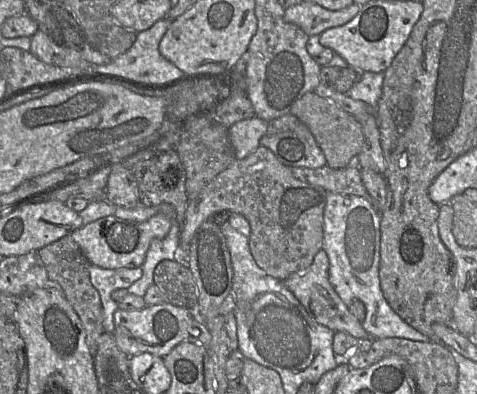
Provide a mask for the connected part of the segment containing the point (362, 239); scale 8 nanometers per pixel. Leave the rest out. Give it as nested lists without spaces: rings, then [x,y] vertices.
[[[327,192],[323,213],[323,243],[322,249],[326,252],[329,267],[328,280],[338,296],[347,306],[354,299],[360,300],[366,309],[365,319],[361,322],[363,328],[373,338],[404,338],[421,342],[440,342],[431,339],[407,324],[388,304],[380,286],[380,215],[368,197],[342,195]]]

